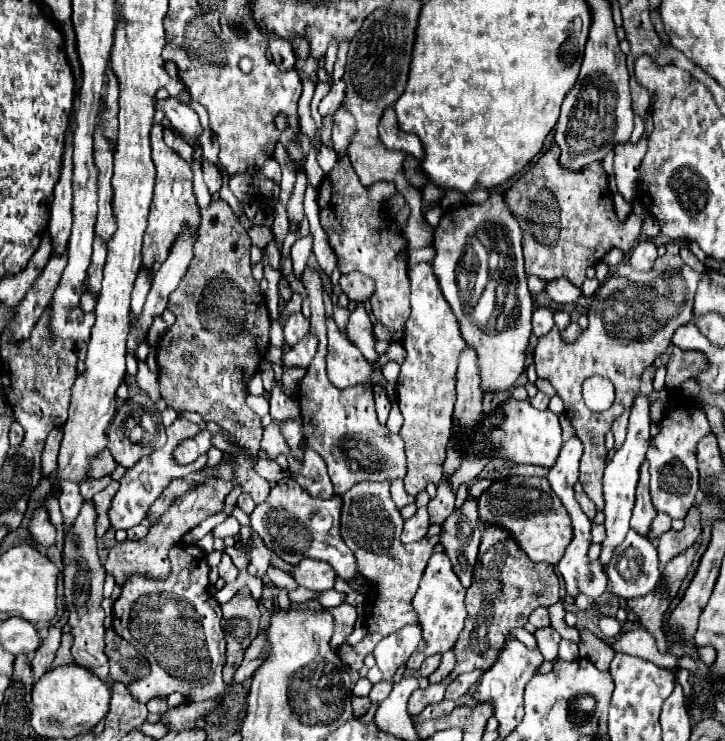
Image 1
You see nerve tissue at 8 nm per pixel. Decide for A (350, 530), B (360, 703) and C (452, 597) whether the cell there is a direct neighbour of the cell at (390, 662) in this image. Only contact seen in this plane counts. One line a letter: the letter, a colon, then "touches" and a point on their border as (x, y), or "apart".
A: touches (390, 633)
B: apart
C: touches (421, 630)

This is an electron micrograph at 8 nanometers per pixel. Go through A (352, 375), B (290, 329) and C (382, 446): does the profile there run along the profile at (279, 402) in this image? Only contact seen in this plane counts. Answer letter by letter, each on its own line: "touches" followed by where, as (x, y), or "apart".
A: apart
B: apart
C: touches (299, 406)

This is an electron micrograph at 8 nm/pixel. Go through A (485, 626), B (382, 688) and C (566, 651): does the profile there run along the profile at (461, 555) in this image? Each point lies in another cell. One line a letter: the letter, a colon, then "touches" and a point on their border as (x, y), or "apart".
A: touches (476, 556)
B: apart
C: apart

